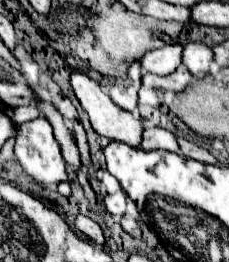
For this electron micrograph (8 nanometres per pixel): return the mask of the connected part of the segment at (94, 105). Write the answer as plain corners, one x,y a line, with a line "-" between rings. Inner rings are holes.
75,72
69,80
97,134
109,140
125,142
133,148
141,146
141,136
145,130
143,120
133,118
133,114
125,112
123,108
117,108
117,104
113,104
113,100
109,100
109,96
103,92
99,82
91,80
89,76

